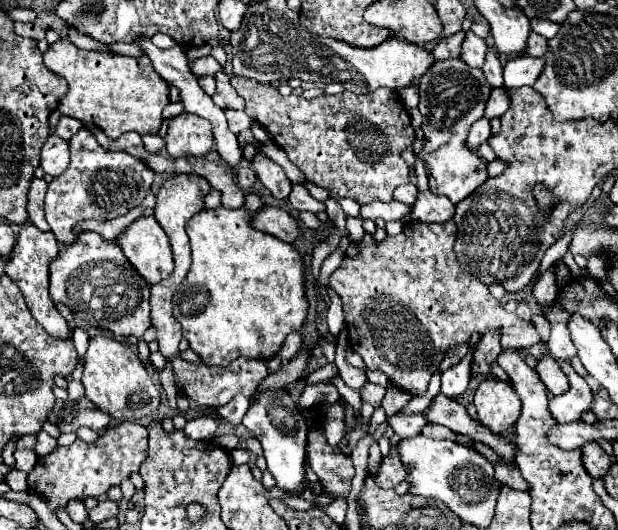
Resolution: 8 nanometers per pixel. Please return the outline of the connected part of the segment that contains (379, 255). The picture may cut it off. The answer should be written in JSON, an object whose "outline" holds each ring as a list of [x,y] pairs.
{"outline":[[[453,219],[445,223],[409,221],[399,235],[387,235],[383,241],[375,241],[371,233],[365,233],[357,245],[357,255],[345,255],[339,269],[335,269],[327,281],[327,285],[343,301],[349,347],[363,357],[369,369],[383,371],[393,385],[409,391],[411,395],[423,395],[427,391],[429,379],[437,371],[445,351],[451,345],[467,343],[473,331],[485,333],[487,329],[503,327],[503,347],[527,349],[541,341],[533,323],[519,319],[515,313],[507,313],[503,305],[489,293],[487,285],[477,281],[461,267],[461,263],[457,263],[453,251],[455,237],[457,225]]]}

